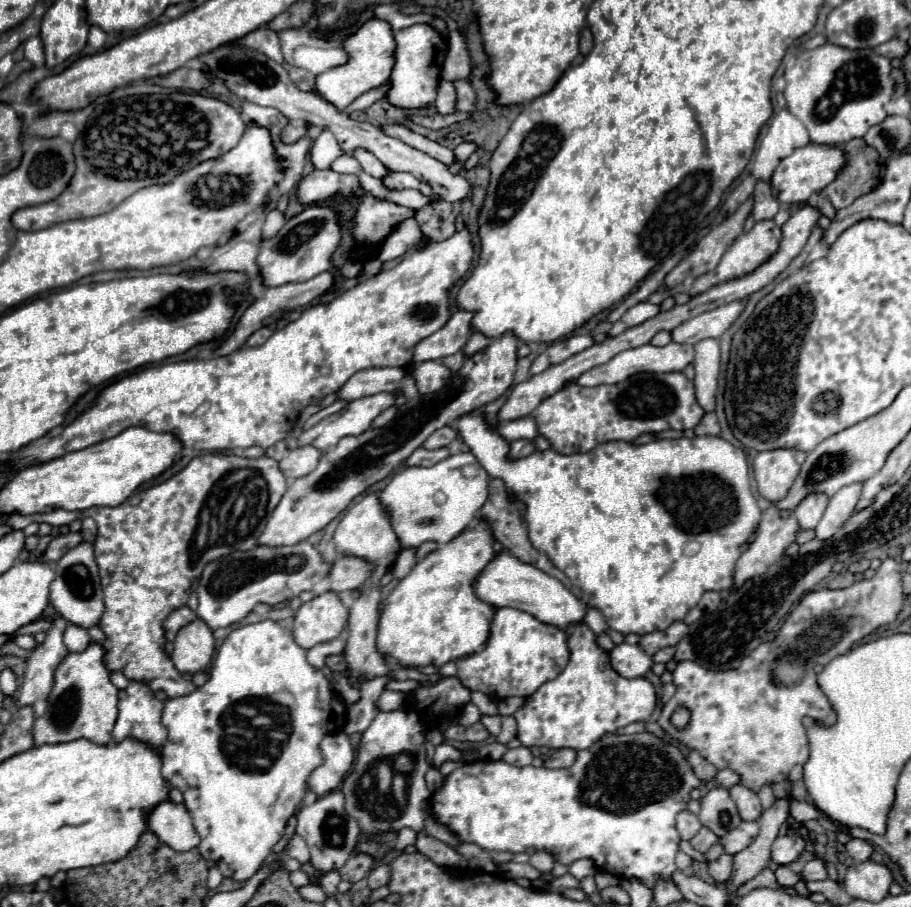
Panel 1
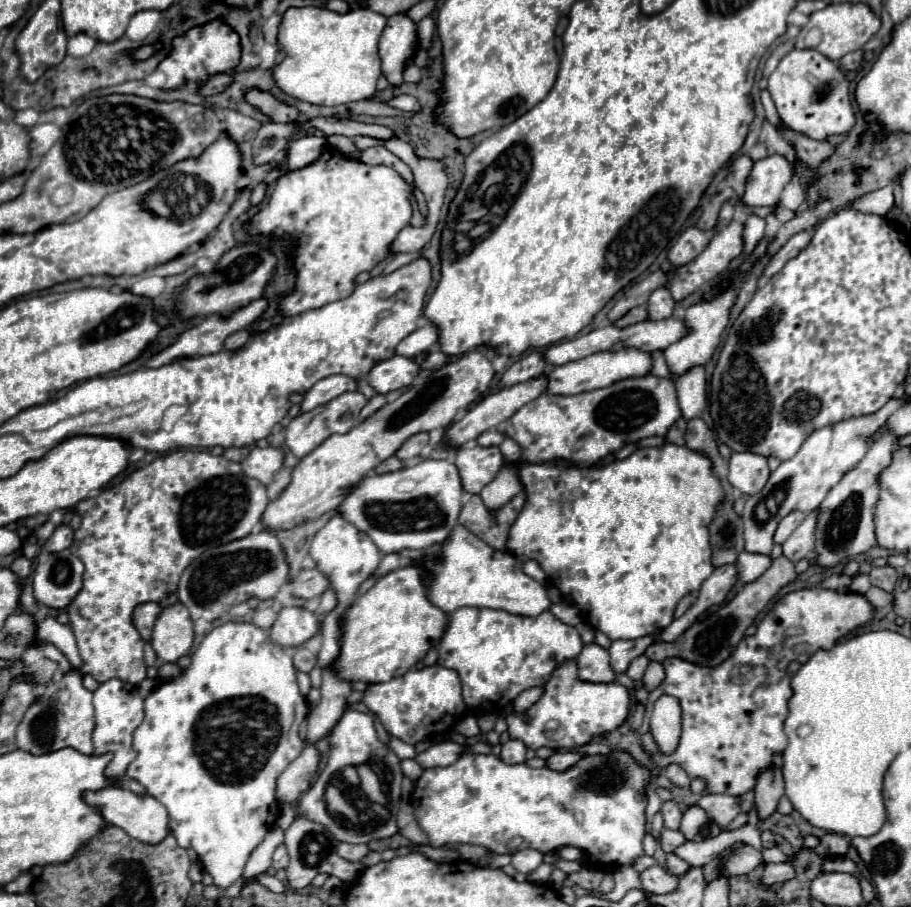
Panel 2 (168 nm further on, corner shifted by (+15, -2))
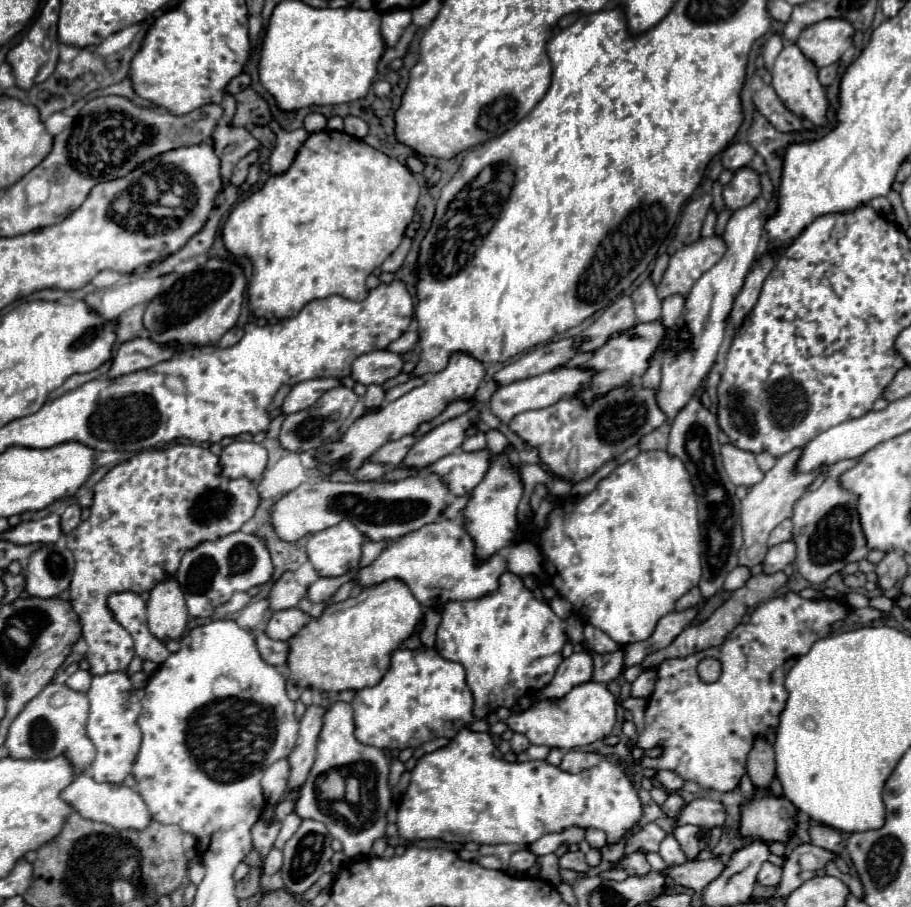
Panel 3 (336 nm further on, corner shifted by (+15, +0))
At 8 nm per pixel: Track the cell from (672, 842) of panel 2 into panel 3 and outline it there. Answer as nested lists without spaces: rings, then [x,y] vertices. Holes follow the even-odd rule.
[[[645,824],[641,830],[625,838],[625,854],[639,852],[639,850],[657,852],[663,838],[665,838],[665,832],[657,824]]]

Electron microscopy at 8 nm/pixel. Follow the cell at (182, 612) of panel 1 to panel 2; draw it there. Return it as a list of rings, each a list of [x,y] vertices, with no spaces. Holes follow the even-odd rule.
[[[147,602],[147,604],[141,604],[141,606],[135,608],[135,612],[133,612],[133,624],[137,626],[137,630],[139,630],[139,634],[141,634],[141,638],[145,642],[151,640],[153,624],[159,618],[161,610],[163,608],[159,604],[155,604],[155,602]]]

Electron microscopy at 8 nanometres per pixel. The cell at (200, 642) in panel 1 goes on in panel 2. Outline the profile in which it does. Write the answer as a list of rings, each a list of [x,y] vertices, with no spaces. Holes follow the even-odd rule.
[[[177,602],[161,612],[155,622],[151,646],[157,652],[161,664],[175,664],[181,656],[187,656],[193,646],[193,622],[187,608]]]

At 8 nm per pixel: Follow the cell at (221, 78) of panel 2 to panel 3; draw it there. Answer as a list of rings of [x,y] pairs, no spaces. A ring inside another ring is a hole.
[[[239,74],[239,76],[235,76],[231,82],[229,82],[229,86],[227,86],[227,92],[229,94],[239,94],[243,88],[247,88],[251,84],[251,78],[249,78],[249,74]]]

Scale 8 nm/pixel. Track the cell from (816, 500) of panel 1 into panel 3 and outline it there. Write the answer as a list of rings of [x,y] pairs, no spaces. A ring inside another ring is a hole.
[[[783,520],[779,526],[773,528],[773,532],[771,532],[769,540],[767,540],[767,546],[777,546],[777,544],[781,544],[781,542],[791,540],[791,530],[793,530],[791,520]]]

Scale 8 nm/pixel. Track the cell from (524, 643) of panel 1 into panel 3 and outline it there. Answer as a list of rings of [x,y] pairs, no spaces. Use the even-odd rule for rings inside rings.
[[[503,572],[499,576],[499,586],[495,592],[477,600],[449,600],[443,604],[435,648],[443,658],[459,662],[465,668],[467,684],[475,698],[473,714],[475,718],[485,718],[501,706],[511,708],[519,700],[519,696],[535,692],[549,684],[557,666],[563,662],[561,648],[565,642],[567,634],[563,630],[563,622],[555,616],[555,612],[545,602],[537,600],[529,588],[525,588],[521,576]]]

